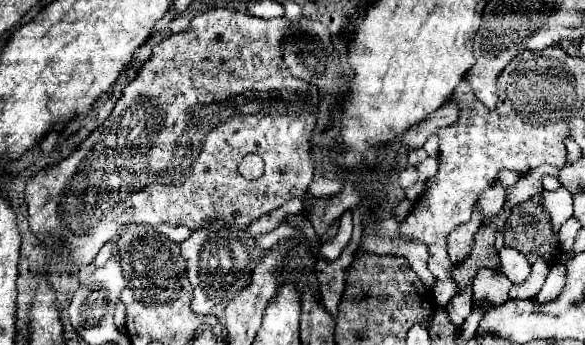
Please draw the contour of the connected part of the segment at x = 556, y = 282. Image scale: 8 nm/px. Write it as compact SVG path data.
M562 263L552 265L552 269L550 269L550 273L546 277L544 287L540 289L540 293L536 293L532 297L532 301L536 301L536 303L548 303L548 301L556 299L560 295L560 291L564 289L564 283L566 283L566 269L564 269L564 265Z

